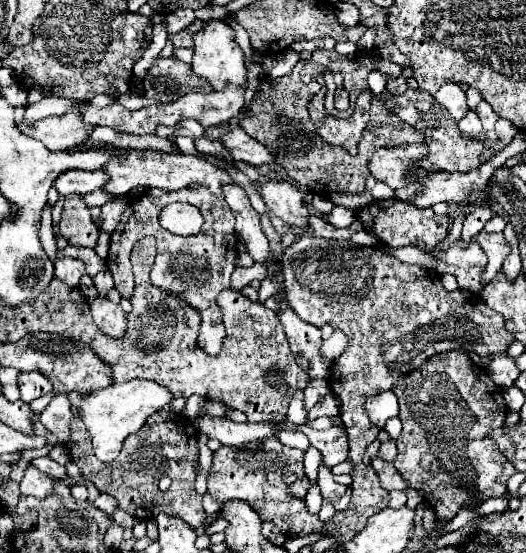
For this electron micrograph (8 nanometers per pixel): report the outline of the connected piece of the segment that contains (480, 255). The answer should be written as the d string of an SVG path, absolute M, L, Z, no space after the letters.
M456 241L448 251L430 251L438 259L438 273L452 273L458 279L460 289L480 293L482 283L482 267L486 265L486 253L478 243L462 243Z

